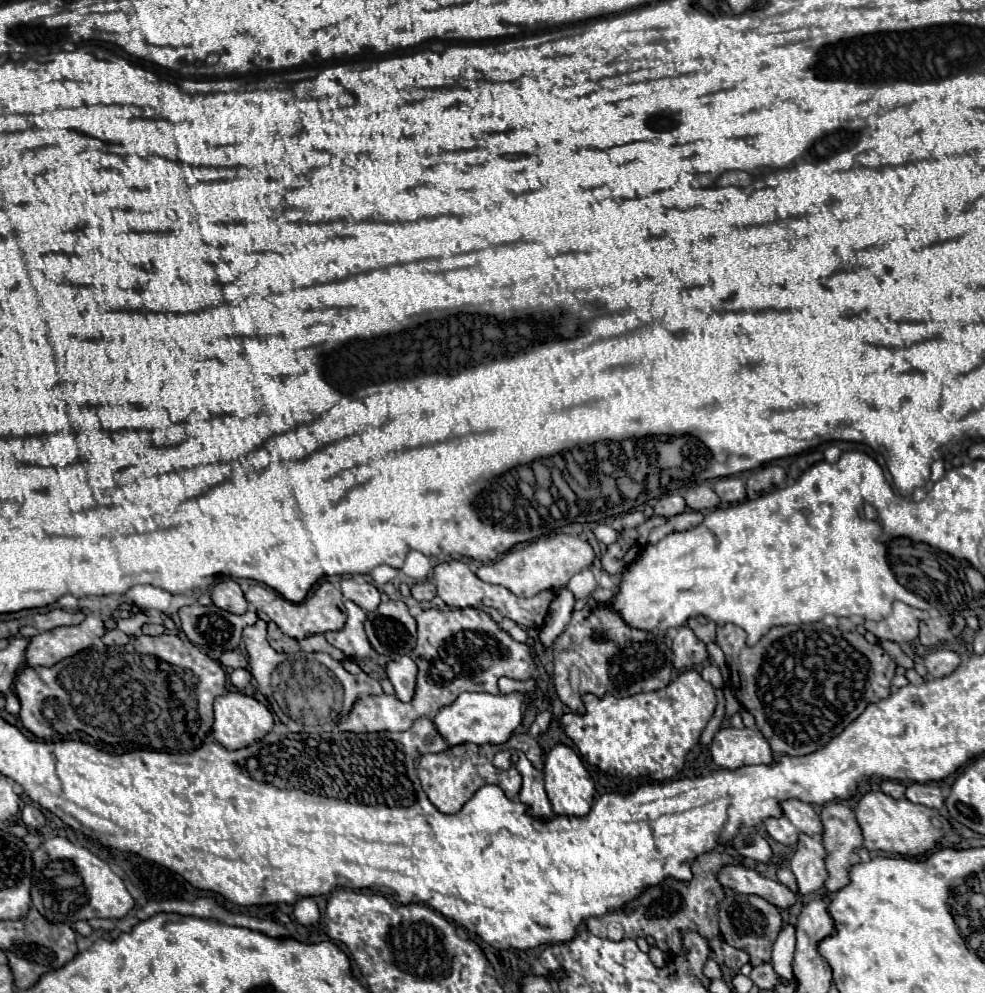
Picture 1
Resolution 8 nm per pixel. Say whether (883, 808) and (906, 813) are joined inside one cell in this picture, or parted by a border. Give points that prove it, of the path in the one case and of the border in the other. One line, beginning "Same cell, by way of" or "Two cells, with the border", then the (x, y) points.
Same cell, by way of (891, 809)

